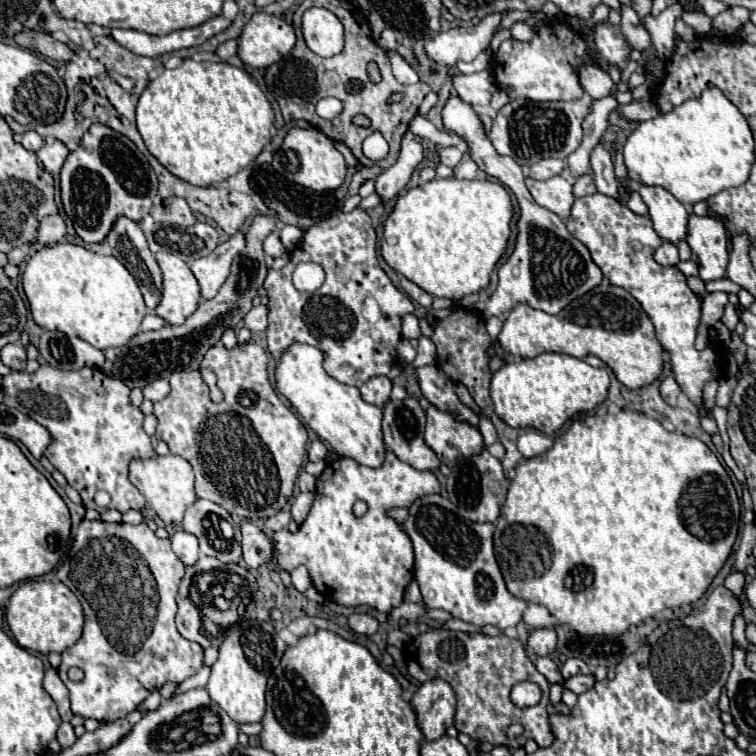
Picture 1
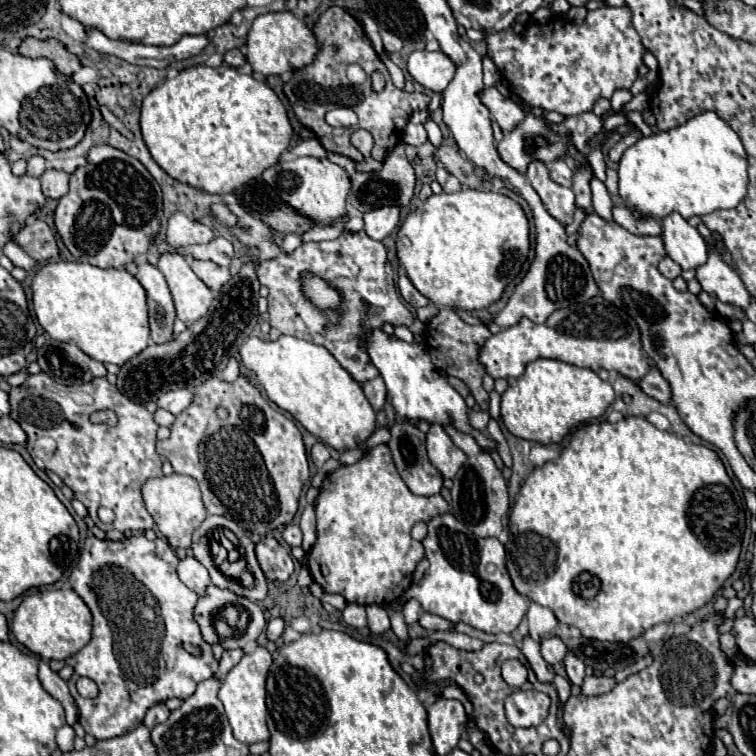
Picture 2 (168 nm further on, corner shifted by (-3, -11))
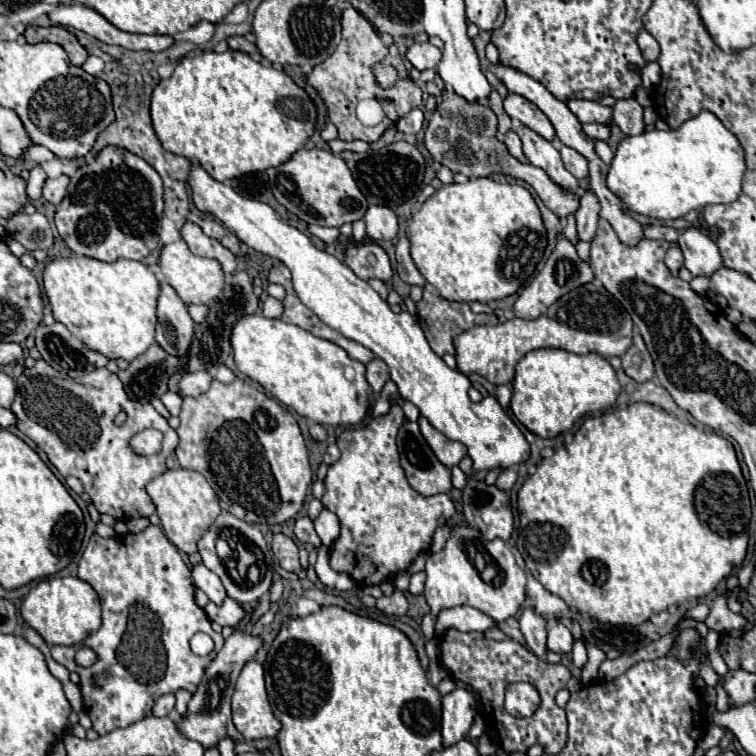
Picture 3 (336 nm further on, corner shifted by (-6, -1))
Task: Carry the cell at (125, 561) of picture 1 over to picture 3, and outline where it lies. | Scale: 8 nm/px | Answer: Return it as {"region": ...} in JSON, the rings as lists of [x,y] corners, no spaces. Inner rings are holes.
{"region":[[[149,525],[141,533],[115,535],[109,539],[103,539],[97,533],[91,535],[91,541],[79,561],[77,577],[87,581],[97,591],[103,607],[103,625],[83,643],[77,643],[73,647],[51,647],[51,655],[57,663],[65,665],[69,671],[75,671],[79,675],[83,705],[93,721],[93,729],[99,735],[105,735],[117,727],[127,727],[143,717],[149,717],[153,701],[163,693],[175,693],[177,689],[187,689],[193,693],[197,689],[203,671],[213,661],[217,651],[213,651],[207,657],[197,657],[189,649],[189,639],[197,631],[203,631],[211,635],[211,639],[215,641],[215,649],[221,649],[223,637],[211,629],[207,613],[195,601],[195,583],[191,579],[187,563],[183,561],[177,547],[171,545],[171,541],[157,525]],[[83,645],[91,647],[97,653],[97,661],[91,667],[77,667],[77,663],[73,661],[75,653]],[[93,677],[97,677],[99,681],[95,683]]]}

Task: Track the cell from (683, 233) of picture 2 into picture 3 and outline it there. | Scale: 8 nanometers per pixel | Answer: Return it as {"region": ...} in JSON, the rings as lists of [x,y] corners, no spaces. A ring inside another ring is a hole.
{"region":[[[687,227],[687,229],[679,231],[677,243],[679,243],[679,249],[683,251],[685,267],[693,275],[709,277],[715,269],[719,269],[723,265],[717,245],[697,227]]]}

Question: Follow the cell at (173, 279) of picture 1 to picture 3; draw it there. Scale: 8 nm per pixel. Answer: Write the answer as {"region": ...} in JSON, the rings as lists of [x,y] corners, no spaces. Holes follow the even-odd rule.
{"region":[[[177,239],[161,249],[159,265],[161,265],[161,271],[167,279],[167,283],[171,283],[171,287],[177,291],[177,295],[181,297],[181,301],[185,305],[207,305],[211,299],[215,299],[223,291],[225,275],[223,275],[219,263],[193,255],[183,239]]]}

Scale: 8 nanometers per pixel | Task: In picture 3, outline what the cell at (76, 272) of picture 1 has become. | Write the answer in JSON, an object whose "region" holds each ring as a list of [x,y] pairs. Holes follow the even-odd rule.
{"region":[[[73,255],[73,257],[61,257],[47,263],[43,271],[43,287],[49,299],[49,305],[53,309],[55,321],[63,323],[77,339],[81,339],[89,349],[103,353],[107,359],[119,359],[133,361],[141,353],[149,349],[149,345],[155,343],[155,305],[159,295],[159,283],[157,277],[139,261],[129,259],[117,259],[115,263],[97,261],[85,255]]]}

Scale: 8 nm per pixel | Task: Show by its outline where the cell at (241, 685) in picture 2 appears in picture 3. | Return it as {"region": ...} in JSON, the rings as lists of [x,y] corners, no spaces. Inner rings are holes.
{"region":[[[255,659],[247,661],[233,693],[233,723],[245,741],[275,737],[281,723],[275,719],[263,681],[263,667]]]}

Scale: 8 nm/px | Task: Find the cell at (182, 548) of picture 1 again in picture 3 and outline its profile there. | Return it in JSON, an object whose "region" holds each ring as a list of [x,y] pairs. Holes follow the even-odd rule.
{"region":[[[197,563],[197,565],[193,565],[191,575],[193,575],[195,585],[197,585],[211,601],[215,601],[217,605],[223,603],[223,597],[225,597],[227,593],[225,593],[225,589],[223,589],[219,577],[217,577],[215,573],[211,573],[211,569],[207,569],[203,563]]]}

